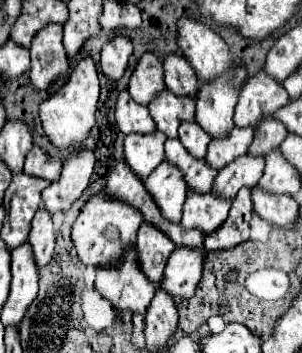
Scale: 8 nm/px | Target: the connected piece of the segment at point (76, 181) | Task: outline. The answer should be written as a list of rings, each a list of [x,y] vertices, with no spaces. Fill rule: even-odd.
[[[87,149],[75,151],[65,163],[61,171],[61,181],[51,183],[43,191],[43,205],[45,209],[55,215],[55,213],[67,213],[73,203],[81,197],[81,193],[89,185],[89,177],[95,167],[95,157]]]

